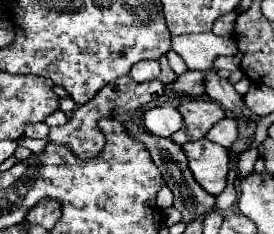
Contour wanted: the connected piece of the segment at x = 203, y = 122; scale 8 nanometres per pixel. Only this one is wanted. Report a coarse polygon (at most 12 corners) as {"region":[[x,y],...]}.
{"region":[[183,100],[183,128],[175,144],[201,140],[225,118],[211,100]]}

